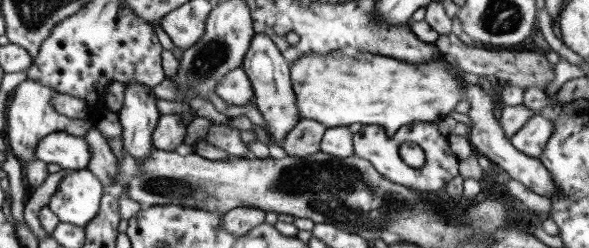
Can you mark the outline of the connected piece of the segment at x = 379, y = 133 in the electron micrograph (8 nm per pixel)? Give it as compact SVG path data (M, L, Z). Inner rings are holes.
M413 122L400 127L392 134L379 126L362 125L359 132L353 136L353 155L371 162L372 166L381 175L384 175L384 178L404 185L410 190L421 193L435 190L444 191L447 183L460 174L460 161L450 149L448 136L441 134L436 125L436 122ZM405 141L417 143L425 152L425 163L423 166L419 168L410 167L401 160L398 148Z

